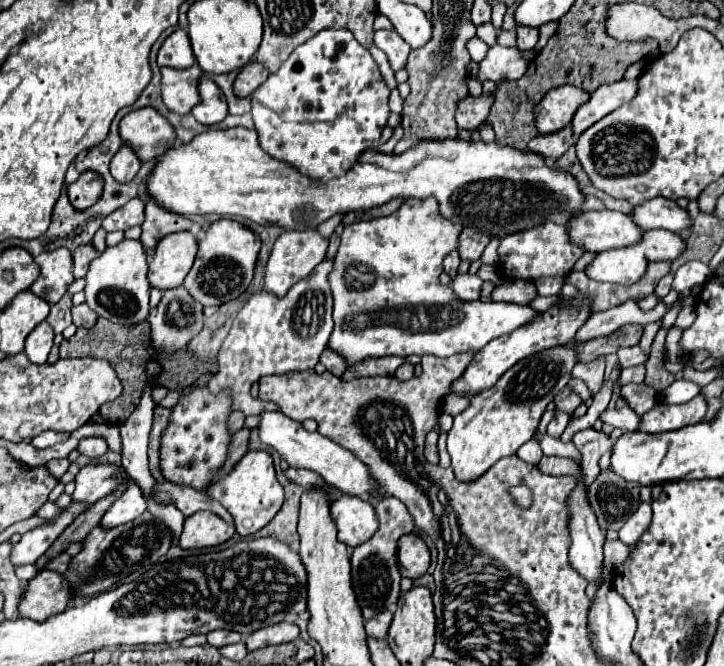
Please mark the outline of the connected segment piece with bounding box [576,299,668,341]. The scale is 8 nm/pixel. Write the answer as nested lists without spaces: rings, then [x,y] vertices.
[[[628,299],[626,303],[622,303],[614,309],[592,313],[588,317],[588,321],[578,329],[576,341],[590,341],[590,339],[596,339],[602,335],[612,335],[614,331],[618,331],[620,327],[624,327],[628,323],[646,325],[646,323],[652,323],[652,321],[658,321],[660,317],[664,317],[666,311],[668,311],[666,305],[658,303],[652,311],[646,313],[646,311],[638,309],[634,299]]]

